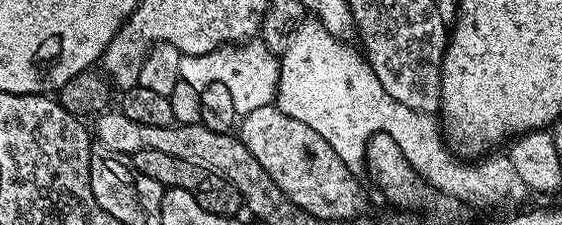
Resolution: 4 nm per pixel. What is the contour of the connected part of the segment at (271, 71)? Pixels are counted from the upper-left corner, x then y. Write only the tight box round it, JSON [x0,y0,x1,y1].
[180,40,280,116]

